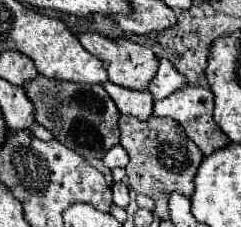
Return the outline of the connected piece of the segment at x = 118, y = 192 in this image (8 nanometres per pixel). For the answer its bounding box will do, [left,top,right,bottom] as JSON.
[111,182,129,208]

